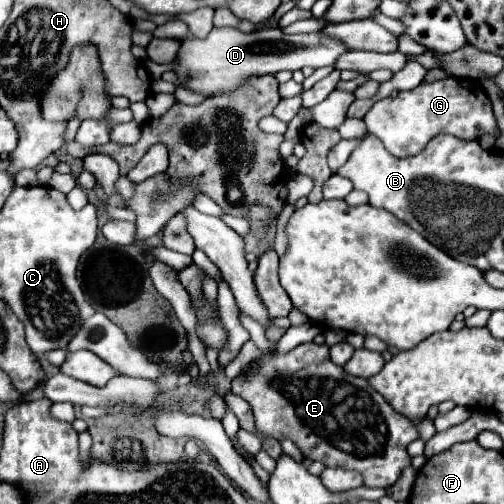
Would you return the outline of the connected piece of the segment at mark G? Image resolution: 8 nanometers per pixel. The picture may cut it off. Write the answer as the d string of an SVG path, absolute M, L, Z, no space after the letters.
M446 78L436 82L424 82L414 90L398 92L396 98L384 98L376 102L363 118L368 132L378 136L386 150L396 158L416 156L438 134L450 134L458 140L478 140L484 134L500 136L492 104L478 80L470 78Z

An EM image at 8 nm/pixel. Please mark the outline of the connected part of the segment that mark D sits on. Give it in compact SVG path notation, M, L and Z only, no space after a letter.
M212 28L206 38L186 38L178 52L180 66L176 68L178 76L186 82L186 88L200 92L204 96L216 96L220 92L230 92L238 88L250 76L274 74L280 70L302 70L304 66L320 68L336 64L338 56L348 52L342 40L334 40L324 32L310 34L284 34L280 28L250 32L244 34L236 28Z

